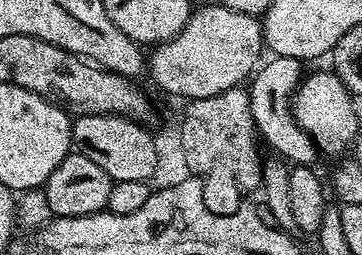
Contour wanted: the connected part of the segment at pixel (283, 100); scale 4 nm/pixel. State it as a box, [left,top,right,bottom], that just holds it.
[249,57,315,166]

